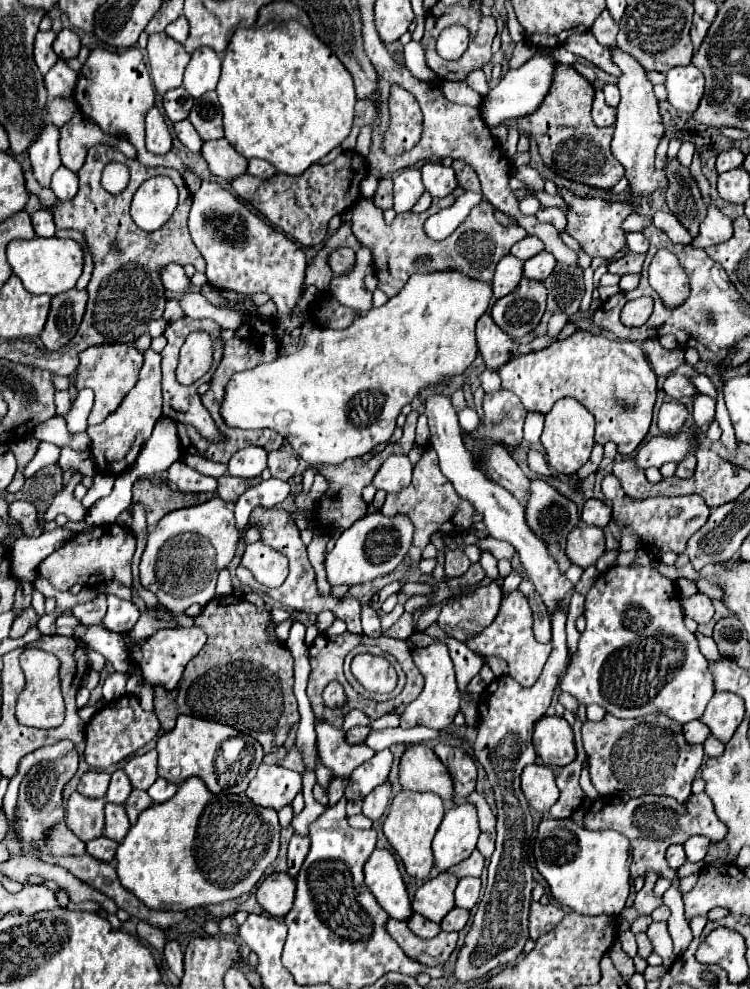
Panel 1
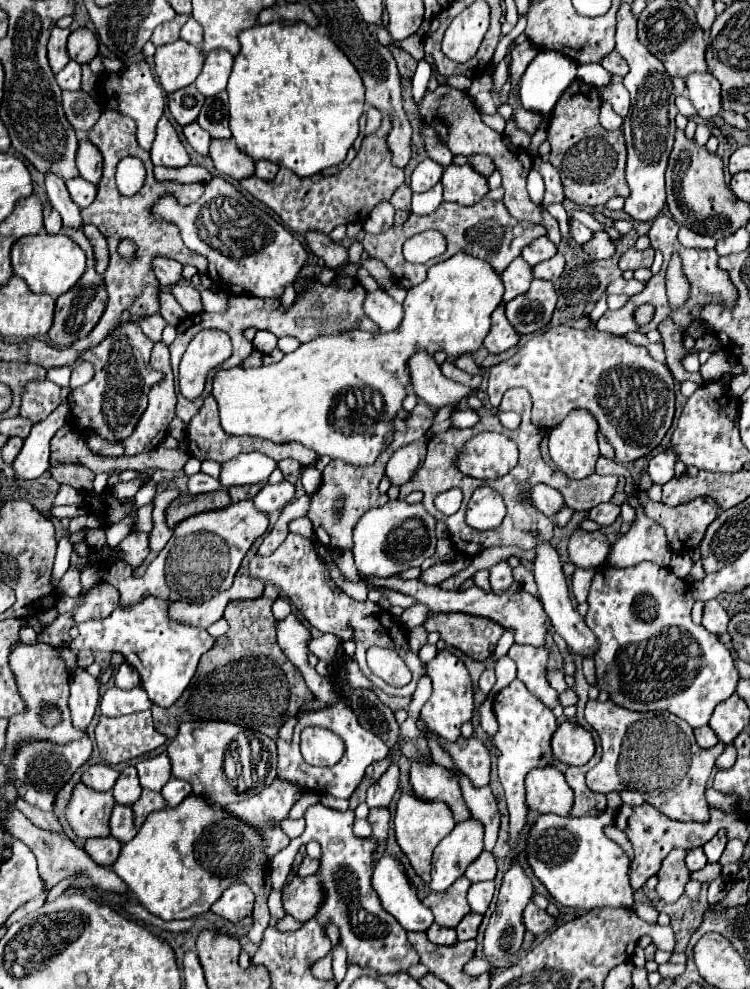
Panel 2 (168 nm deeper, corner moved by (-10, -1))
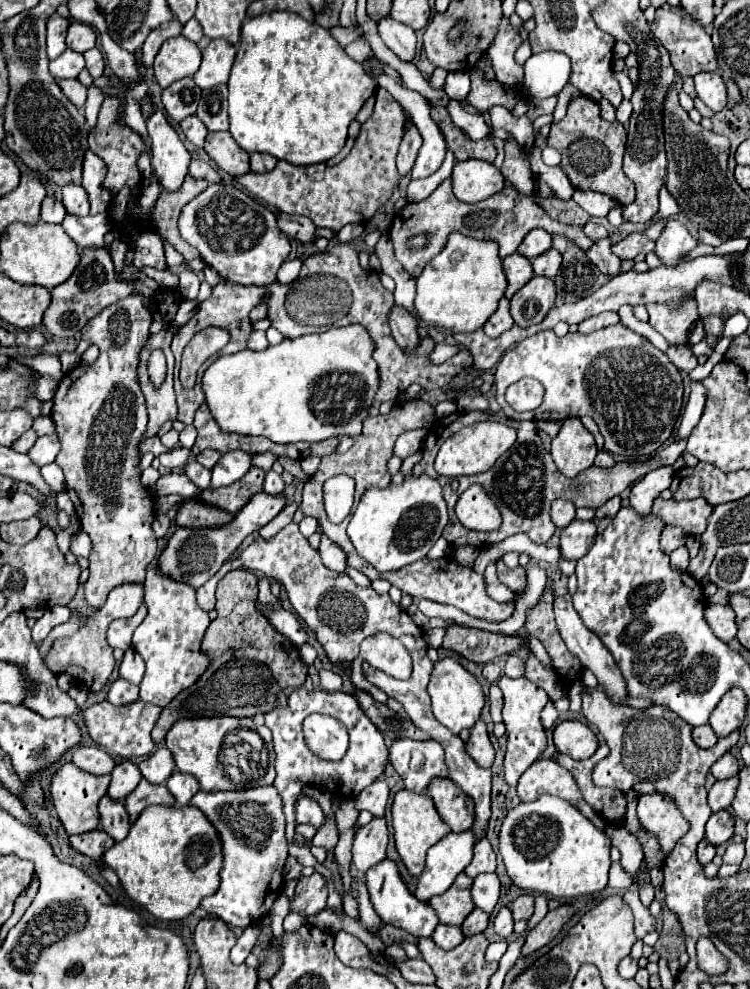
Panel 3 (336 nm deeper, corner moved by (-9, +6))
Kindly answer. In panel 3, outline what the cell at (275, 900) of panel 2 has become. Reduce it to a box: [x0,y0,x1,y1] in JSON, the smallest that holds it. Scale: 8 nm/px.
[284,911,307,931]

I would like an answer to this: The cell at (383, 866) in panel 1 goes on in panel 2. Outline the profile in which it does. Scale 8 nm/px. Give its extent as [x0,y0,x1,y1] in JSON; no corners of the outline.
[372,854,432,932]

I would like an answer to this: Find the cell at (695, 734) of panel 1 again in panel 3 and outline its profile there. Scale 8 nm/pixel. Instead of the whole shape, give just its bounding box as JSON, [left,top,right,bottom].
[693,725,717,747]

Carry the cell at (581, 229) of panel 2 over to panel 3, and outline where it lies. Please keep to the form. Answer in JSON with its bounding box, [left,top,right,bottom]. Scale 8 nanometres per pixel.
[583,221,607,241]

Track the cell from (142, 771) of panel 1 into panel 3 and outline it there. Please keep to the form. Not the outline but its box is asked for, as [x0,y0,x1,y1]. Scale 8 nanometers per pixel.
[139,747,175,783]

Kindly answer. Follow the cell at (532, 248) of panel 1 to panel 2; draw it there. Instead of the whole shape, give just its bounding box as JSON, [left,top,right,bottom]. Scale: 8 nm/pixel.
[522,236,556,266]

